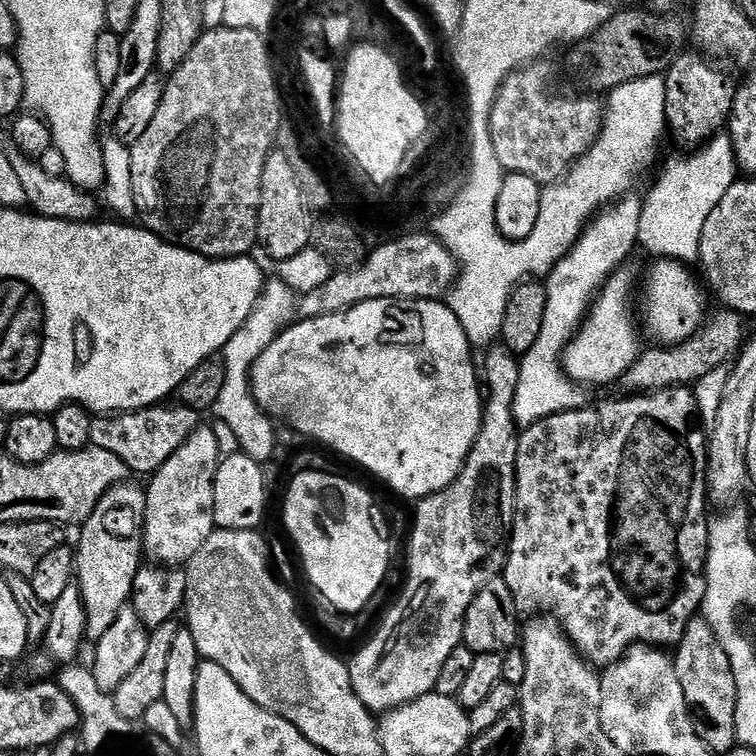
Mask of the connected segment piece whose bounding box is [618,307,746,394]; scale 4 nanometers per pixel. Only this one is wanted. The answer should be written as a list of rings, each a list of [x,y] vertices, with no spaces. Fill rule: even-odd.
[[[721,307],[719,311],[713,316],[711,313],[710,319],[700,331],[682,343],[652,346],[649,352],[648,349],[641,351],[634,366],[630,366],[628,373],[618,381],[619,387],[624,387],[623,391],[628,394],[643,394],[667,388],[695,386],[702,378],[706,378],[706,374],[725,367],[746,343],[746,331],[744,332],[746,320],[739,312],[732,312],[729,308]]]

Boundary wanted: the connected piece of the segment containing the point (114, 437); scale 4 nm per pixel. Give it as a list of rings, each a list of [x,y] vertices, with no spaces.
[[[153,406],[142,408],[138,412],[122,412],[119,414],[104,414],[93,419],[90,438],[91,447],[110,450],[110,454],[115,454],[126,462],[129,473],[145,472],[151,474],[174,454],[194,434],[196,428],[201,427],[201,413],[192,408],[175,406],[176,408],[164,408],[168,406]]]

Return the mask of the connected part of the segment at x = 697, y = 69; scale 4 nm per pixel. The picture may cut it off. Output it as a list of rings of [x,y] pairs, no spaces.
[[[685,50],[663,75],[666,86],[666,128],[684,150],[699,146],[717,135],[727,125],[732,115],[732,104],[736,100],[737,81],[711,68],[707,62],[699,51]]]

